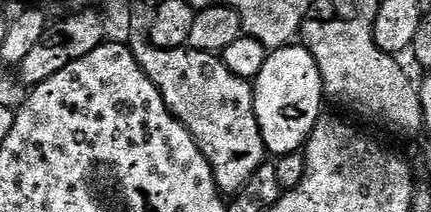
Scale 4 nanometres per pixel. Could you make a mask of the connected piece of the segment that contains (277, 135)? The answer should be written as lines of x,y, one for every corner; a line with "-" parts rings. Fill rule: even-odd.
287,45
271,50
264,61
264,69
260,69
252,86
256,117
267,152
274,157
301,152
314,126
324,115
322,78
312,53
301,45

